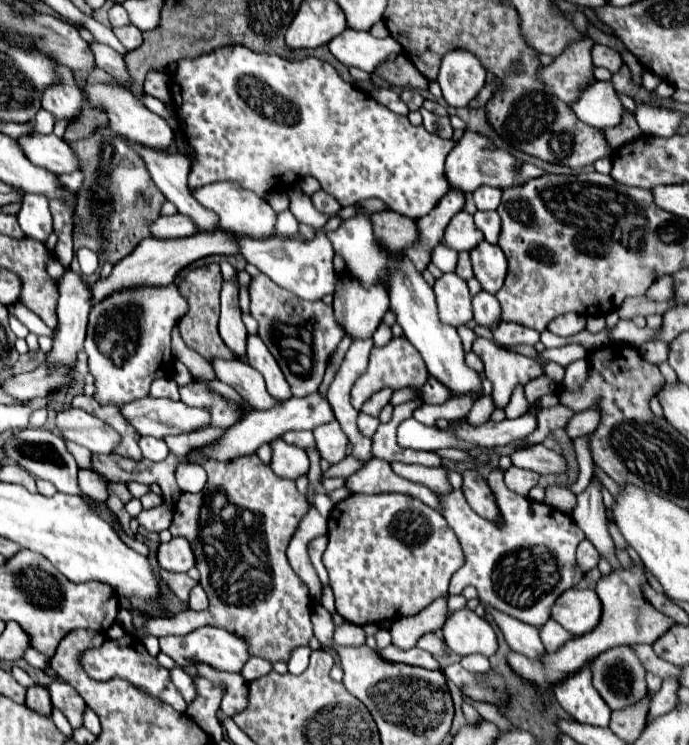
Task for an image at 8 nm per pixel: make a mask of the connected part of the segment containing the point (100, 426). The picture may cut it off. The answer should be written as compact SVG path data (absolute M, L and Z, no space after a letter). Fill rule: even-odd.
M68 407L56 415L56 427L64 439L70 439L92 453L110 453L118 435L114 429L106 427L100 419L88 415L82 409Z

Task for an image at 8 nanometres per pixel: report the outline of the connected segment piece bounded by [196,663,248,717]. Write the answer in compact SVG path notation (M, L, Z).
M200 663L196 665L198 669L198 675L206 677L206 679L212 679L216 685L224 685L224 697L222 697L222 711L232 717L236 715L238 711L242 711L246 707L246 701L248 701L248 685L246 685L246 679L240 675L240 673L224 673L220 675L220 671L214 669L210 671L210 667L206 663Z

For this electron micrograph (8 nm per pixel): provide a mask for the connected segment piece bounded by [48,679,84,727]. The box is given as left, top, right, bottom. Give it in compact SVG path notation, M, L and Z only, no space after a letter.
M52 681L50 683L50 695L52 695L52 705L58 707L68 721L72 723L72 727L80 727L82 725L82 713L84 713L84 699L78 695L78 691L74 687L70 687L64 681Z

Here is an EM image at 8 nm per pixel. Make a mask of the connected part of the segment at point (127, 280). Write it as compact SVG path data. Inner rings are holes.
M200 231L182 239L156 239L156 237L142 239L130 255L126 255L112 267L112 273L108 277L98 279L90 285L90 293L92 293L90 303L96 305L104 301L106 297L110 297L112 293L134 289L134 287L168 287L176 279L178 271L182 271L186 265L194 263L196 259L202 259L206 255L216 255L216 253L234 255L238 253L238 245L234 243L230 235L224 235L220 231L214 231L214 233Z

